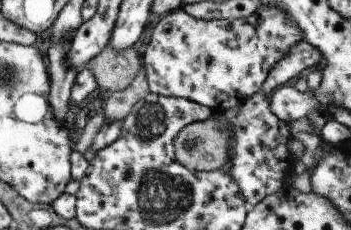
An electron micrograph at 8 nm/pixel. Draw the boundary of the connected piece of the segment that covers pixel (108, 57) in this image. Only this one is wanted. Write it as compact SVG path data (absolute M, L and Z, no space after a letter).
M109 44L84 64L84 68L94 74L98 88L109 93L129 88L141 67L139 56L133 48L115 50Z

